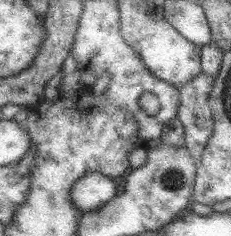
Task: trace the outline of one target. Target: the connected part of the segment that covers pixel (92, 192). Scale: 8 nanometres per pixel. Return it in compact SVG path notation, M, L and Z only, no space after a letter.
M92 171L82 175L72 187L72 200L82 213L98 210L106 203L110 203L118 195L118 183L109 175L100 171Z

